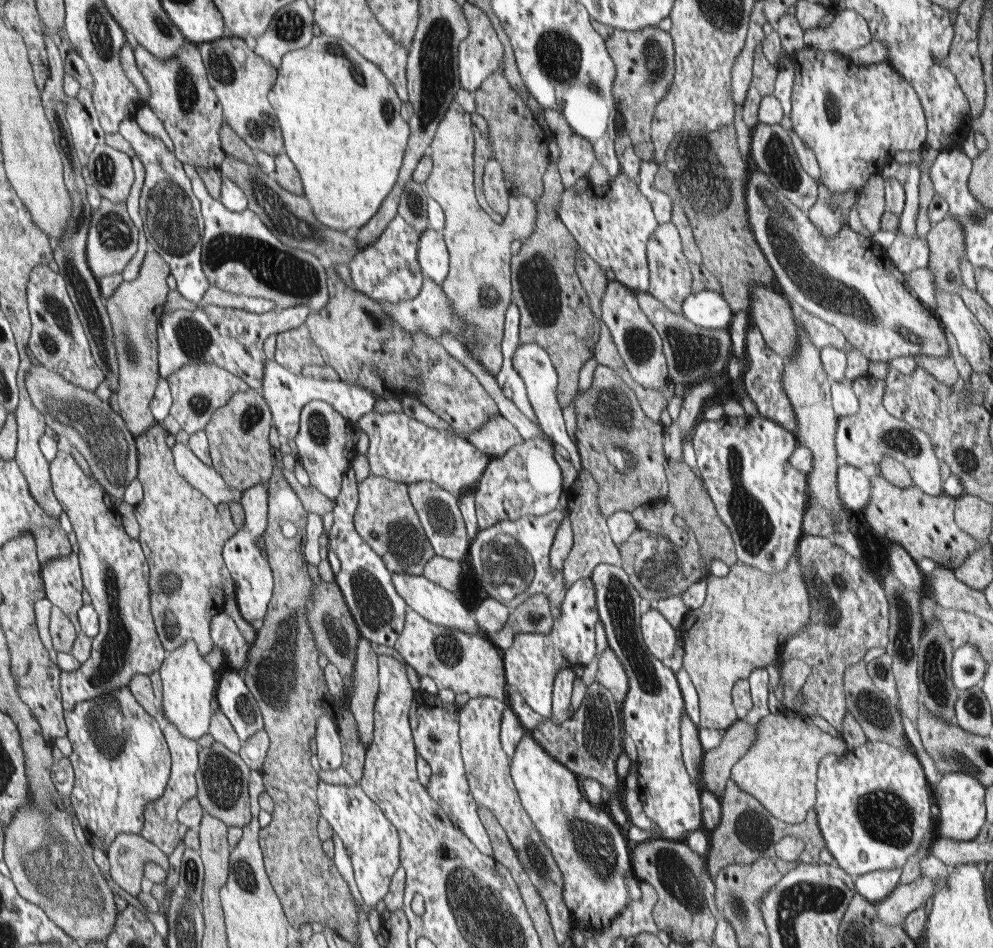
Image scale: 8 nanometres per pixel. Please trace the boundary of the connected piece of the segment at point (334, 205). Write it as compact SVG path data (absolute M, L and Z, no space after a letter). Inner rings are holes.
M322 34L312 39L311 45L285 54L281 65L278 67L278 71L279 76L275 82L275 86L273 86L270 94L268 94L268 98L274 107L277 114L276 118L278 118L279 126L283 131L283 138L285 140L284 152L295 163L303 179L303 185L305 186L304 196L309 200L316 218L322 224L339 231L355 232L379 212L379 209L383 206L383 202L391 194L391 190L398 180L405 150L408 146L408 139L411 133L410 125L409 121L404 120L400 115L402 104L398 96L396 96L392 81L388 78L387 74L384 74L381 66L370 62L352 45L348 45L342 39Z

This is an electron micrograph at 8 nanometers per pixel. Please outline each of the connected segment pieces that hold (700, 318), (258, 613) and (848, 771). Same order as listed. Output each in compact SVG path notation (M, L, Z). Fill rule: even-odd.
M713 290L691 292L684 299L681 312L692 324L707 329L729 329L734 317L723 295Z
M260 483L242 494L244 526L223 546L223 558L228 572L235 582L234 592L239 611L245 620L252 623L253 620L266 619L267 606L274 596L274 571L271 566L268 566L266 557L262 556L262 552L257 546L257 540L262 539L264 529L268 524L270 491L268 491L268 484Z
M867 740L862 746L848 749L846 753L842 753L839 756L836 756L835 754L825 756L820 761L817 772L817 799L814 810L817 812L818 824L825 840L825 846L834 857L834 863L838 864L842 870L845 870L853 878L874 871L882 872L884 869L903 868L908 857L917 851L926 831L932 824L930 814L930 806L932 806L932 803L930 803L930 798L932 796L931 791L932 787L926 780L922 764L912 749L896 748L895 746L890 746L885 742L880 742L878 740L875 740L874 742Z

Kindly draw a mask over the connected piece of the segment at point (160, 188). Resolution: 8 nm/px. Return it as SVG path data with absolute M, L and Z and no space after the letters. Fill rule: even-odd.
M134 118L123 120L118 131L132 145L135 155L145 168L139 213L149 247L168 264L177 282L177 291L190 302L200 302L210 285L202 265L201 239L205 226L201 216L201 204L183 169L184 163L176 158L175 153L172 153L160 138L142 131Z

